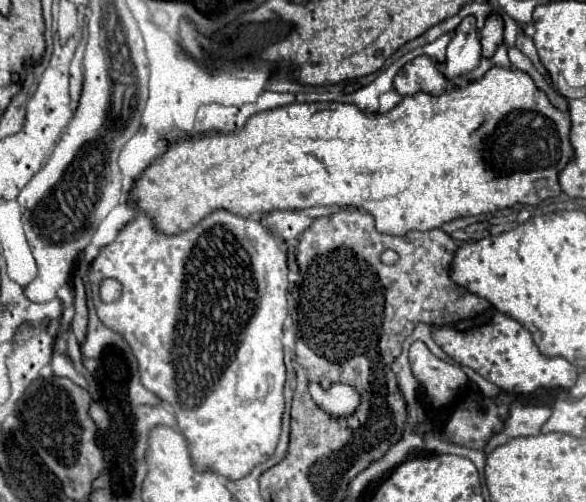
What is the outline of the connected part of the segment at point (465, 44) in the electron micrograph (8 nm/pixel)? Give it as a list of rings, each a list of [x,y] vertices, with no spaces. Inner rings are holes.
[[[467,16],[455,30],[447,46],[445,78],[463,78],[469,70],[475,70],[481,60],[481,44],[475,28],[475,18]]]

